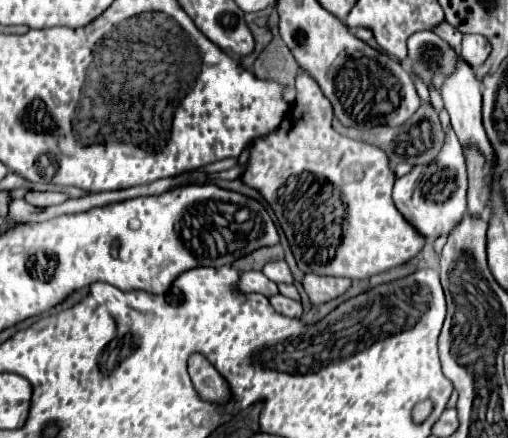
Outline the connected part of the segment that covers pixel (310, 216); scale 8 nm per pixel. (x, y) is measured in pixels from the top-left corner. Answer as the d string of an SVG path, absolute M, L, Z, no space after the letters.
M299 74L295 106L283 118L279 132L255 140L249 168L241 180L247 186L257 188L273 206L303 274L365 280L409 262L423 250L427 240L403 218L391 200L395 172L389 166L387 154L381 148L337 134L331 128L331 118L333 108L317 82L307 74Z

